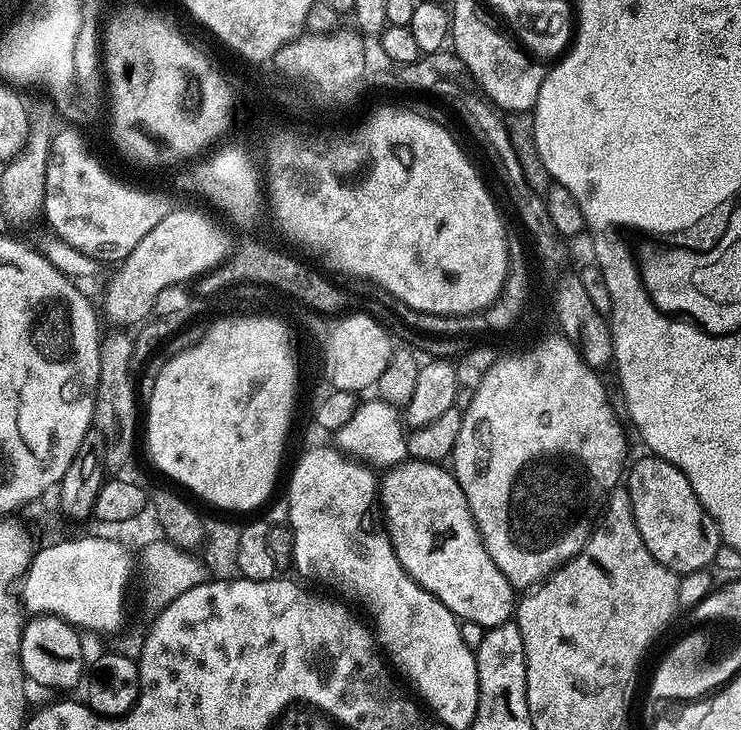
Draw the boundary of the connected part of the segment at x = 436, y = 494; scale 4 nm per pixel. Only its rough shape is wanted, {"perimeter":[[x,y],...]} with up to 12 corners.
{"perimeter":[[409,458],[379,485],[406,574],[461,621],[509,623],[451,471]]}

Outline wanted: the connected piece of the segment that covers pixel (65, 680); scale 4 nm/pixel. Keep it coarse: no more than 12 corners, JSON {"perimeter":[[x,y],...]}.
{"perimeter":[[33,615],[20,661],[40,688],[81,687],[81,633],[61,616]]}

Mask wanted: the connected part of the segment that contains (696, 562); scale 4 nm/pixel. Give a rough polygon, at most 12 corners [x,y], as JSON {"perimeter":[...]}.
{"perimeter":[[631,461],[638,534],[662,566],[698,572],[720,531],[682,470]]}

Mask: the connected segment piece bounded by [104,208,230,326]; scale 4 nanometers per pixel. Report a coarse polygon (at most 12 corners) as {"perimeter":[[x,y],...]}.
{"perimeter":[[170,210],[108,284],[110,319],[149,319],[163,287],[223,264],[228,236]]}

